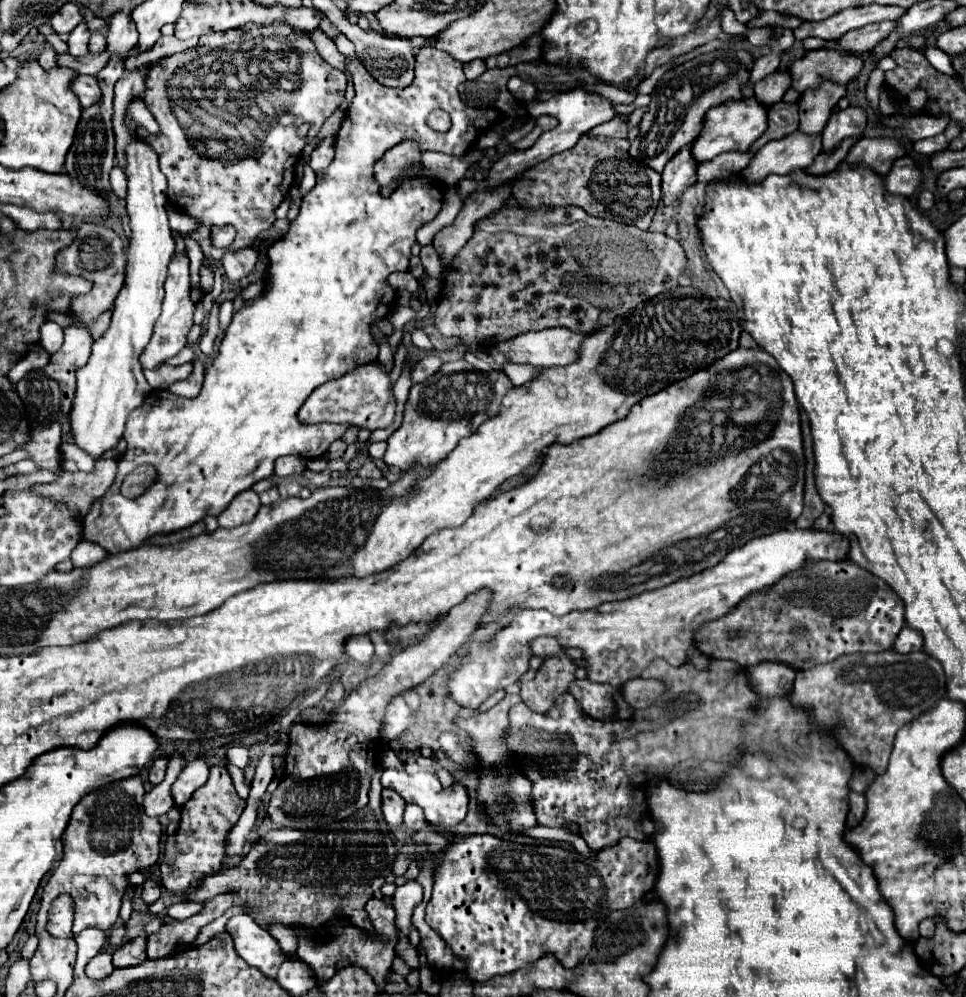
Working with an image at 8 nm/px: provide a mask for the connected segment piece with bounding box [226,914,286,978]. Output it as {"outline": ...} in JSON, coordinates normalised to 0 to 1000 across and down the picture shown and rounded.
{"outline":[[[251,917],[238,921],[234,935],[240,939],[246,959],[251,959],[259,969],[271,973],[277,981],[286,981],[288,969],[296,963],[296,957],[261,919]]]}

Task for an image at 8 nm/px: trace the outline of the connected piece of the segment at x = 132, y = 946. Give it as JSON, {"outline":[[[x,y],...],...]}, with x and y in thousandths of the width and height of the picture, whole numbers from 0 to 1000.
{"outline":[[[137,941],[118,955],[118,969],[130,971],[151,963],[151,941]]]}

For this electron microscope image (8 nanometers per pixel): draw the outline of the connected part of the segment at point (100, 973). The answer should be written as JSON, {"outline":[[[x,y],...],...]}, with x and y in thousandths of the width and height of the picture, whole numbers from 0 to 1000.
{"outline":[[[112,953],[101,955],[101,957],[89,967],[89,979],[95,981],[95,983],[106,983],[106,981],[114,979],[116,975],[118,975],[116,955],[112,955]]]}

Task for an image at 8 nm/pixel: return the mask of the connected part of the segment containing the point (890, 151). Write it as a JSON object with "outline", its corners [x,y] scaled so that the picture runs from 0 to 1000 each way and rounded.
{"outline":[[[890,138],[880,148],[874,164],[892,164],[915,177],[932,156],[936,156],[936,148],[923,138]]]}

